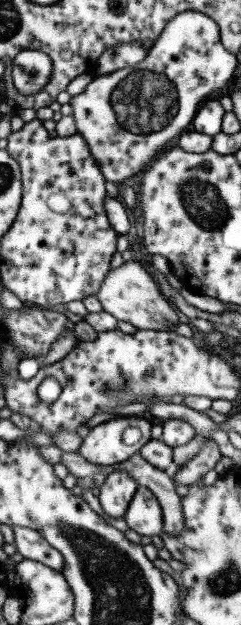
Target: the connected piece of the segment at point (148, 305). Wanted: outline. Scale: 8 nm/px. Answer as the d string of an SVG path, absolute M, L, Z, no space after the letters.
M124 262L118 268L112 268L100 290L96 292L98 302L102 304L102 310L112 314L116 320L132 324L136 330L164 330L174 332L178 326L176 308L166 302L166 298L160 294L158 286L150 278L150 274L138 264L138 262Z

